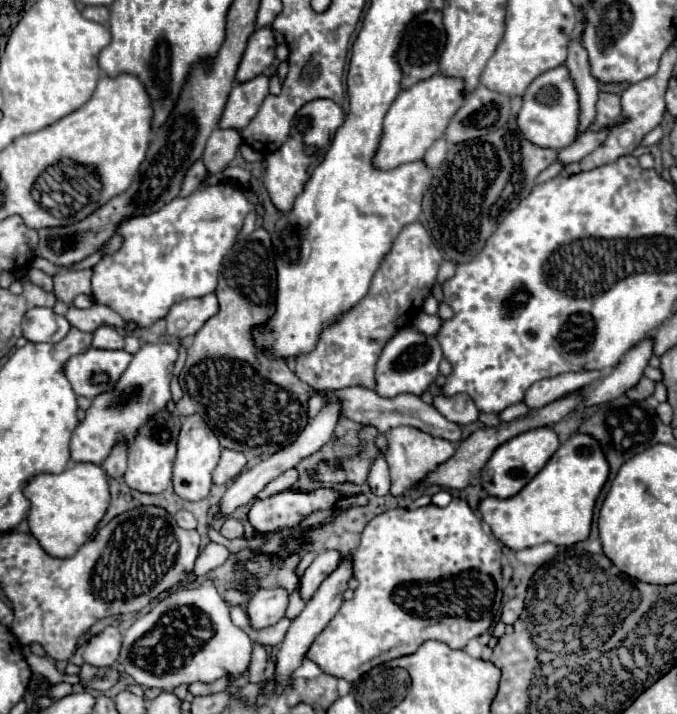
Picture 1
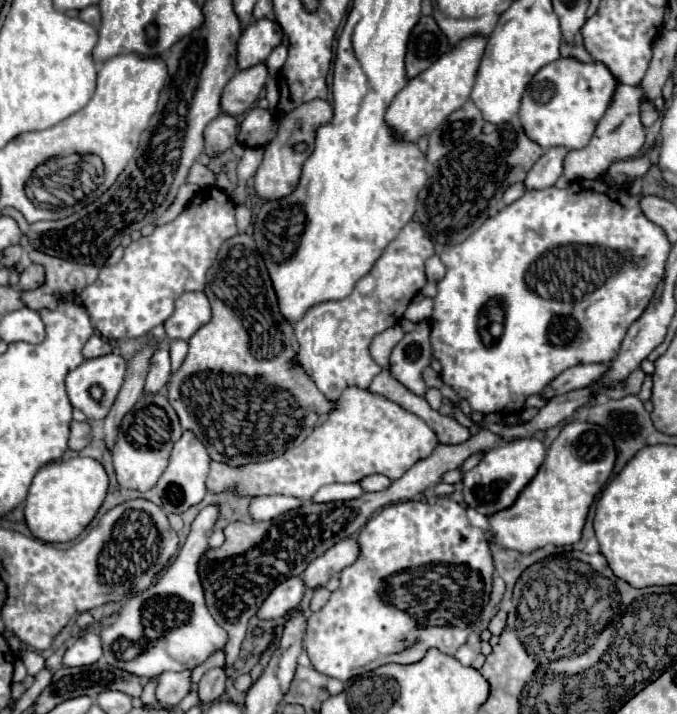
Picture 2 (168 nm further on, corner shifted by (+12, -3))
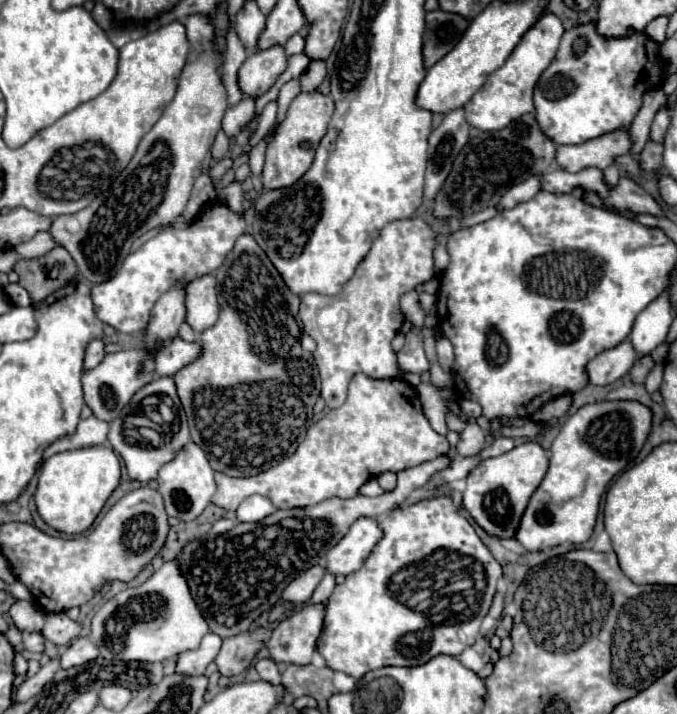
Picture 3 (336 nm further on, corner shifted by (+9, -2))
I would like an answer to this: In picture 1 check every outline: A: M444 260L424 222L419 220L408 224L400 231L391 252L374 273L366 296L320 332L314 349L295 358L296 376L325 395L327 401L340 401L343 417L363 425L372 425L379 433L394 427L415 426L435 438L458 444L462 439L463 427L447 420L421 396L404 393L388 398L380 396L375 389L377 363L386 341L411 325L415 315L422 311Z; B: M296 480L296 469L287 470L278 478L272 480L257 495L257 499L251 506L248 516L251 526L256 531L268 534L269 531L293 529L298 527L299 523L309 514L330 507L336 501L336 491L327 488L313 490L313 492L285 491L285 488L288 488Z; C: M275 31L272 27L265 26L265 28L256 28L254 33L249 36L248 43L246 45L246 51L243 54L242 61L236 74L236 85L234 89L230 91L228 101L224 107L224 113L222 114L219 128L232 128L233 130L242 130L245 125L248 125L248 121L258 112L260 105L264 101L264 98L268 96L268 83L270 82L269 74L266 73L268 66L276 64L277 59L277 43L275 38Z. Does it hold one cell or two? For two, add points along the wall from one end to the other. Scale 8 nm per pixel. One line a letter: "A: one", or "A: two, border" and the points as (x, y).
A: two, border (374, 389), (350, 385), (341, 388), (328, 388), (320, 392)
B: two, border (284, 491), (280, 490), (262, 499), (257, 499)
C: two, border (265, 73), (262, 72), (250, 79), (237, 83)

